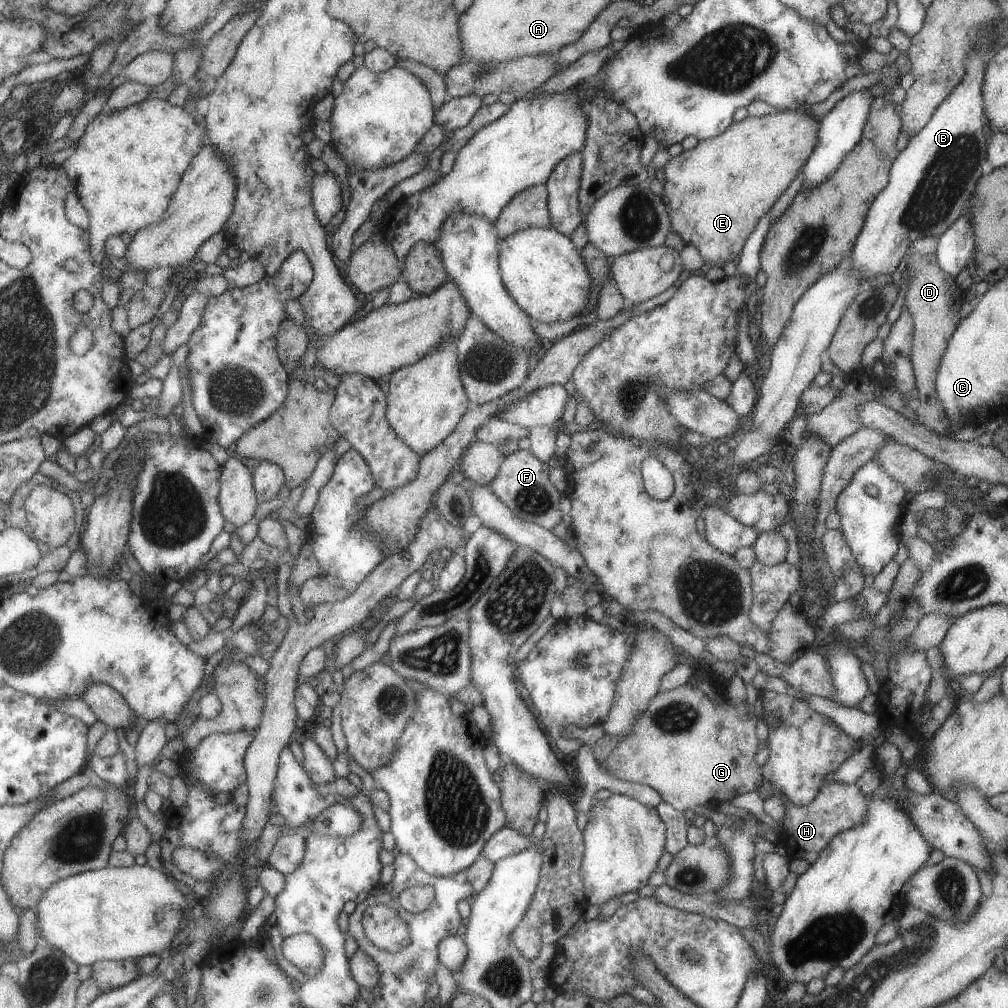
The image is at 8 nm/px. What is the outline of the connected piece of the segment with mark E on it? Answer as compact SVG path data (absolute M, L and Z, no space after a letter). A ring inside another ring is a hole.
M806 110L801 111L779 111L762 115L760 117L745 117L743 120L731 123L722 133L710 139L701 139L690 149L683 149L677 156L674 156L661 166L663 170L663 190L662 201L667 205L670 225L687 245L694 246L701 255L702 261L705 264L705 269L708 267L717 266L721 268L725 262L735 262L738 258L739 251L742 249L745 239L754 231L755 225L759 217L765 211L769 211L772 204L781 196L781 193L789 186L791 180L797 174L800 166L803 166L809 154L813 150L816 143L816 132L818 129L819 120L810 117Z

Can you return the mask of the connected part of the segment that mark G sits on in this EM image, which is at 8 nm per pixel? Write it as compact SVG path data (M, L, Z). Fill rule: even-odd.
M687 685L655 693L634 722L632 731L607 751L605 763L599 763L599 768L616 779L654 788L663 801L682 813L695 806L729 802L734 796L757 790L761 786L760 766L755 764L753 756L763 745L755 736L757 718L745 703L735 707L727 700L723 703L715 706L697 687Z

